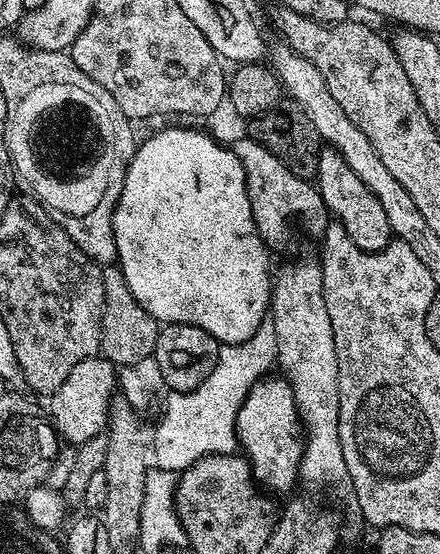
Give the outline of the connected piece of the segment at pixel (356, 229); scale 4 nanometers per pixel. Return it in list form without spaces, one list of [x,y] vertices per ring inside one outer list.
[[[328,145],[320,149],[314,181],[318,185],[323,203],[327,205],[328,215],[342,224],[349,240],[353,240],[357,248],[372,254],[378,250],[384,250],[392,242],[389,216],[385,216],[385,208],[381,208],[381,200],[377,200],[377,196],[373,196],[373,192],[369,192],[369,188],[361,184],[357,172],[353,172],[353,168],[345,164],[341,152],[337,152]]]

